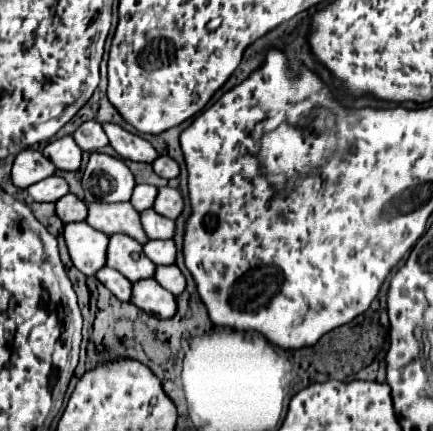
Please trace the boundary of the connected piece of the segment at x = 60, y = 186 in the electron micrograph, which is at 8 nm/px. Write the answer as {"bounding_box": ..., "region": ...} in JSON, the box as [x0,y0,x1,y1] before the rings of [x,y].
{"bounding_box":[27,176,69,202],"region":[[[49,176],[49,178],[45,178],[45,180],[41,180],[41,182],[27,188],[27,194],[35,202],[57,202],[67,192],[69,192],[69,186],[59,176]]]}

